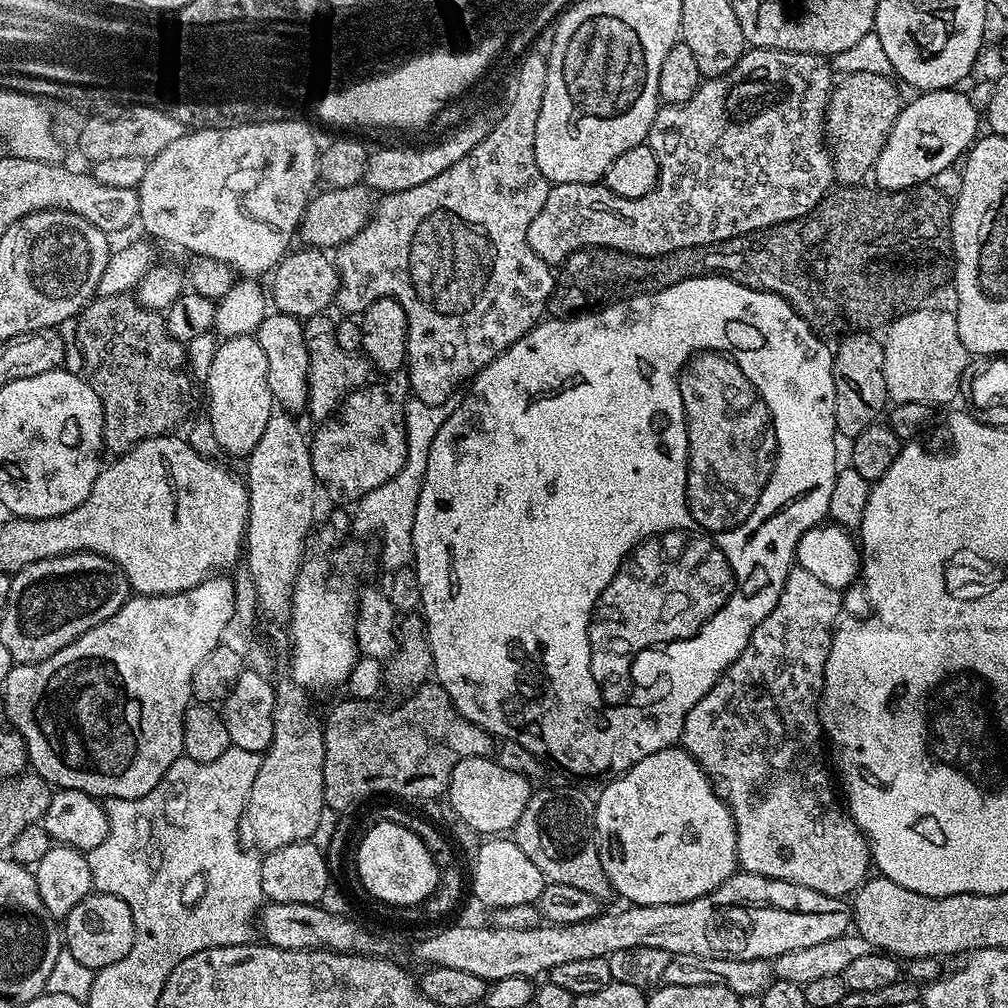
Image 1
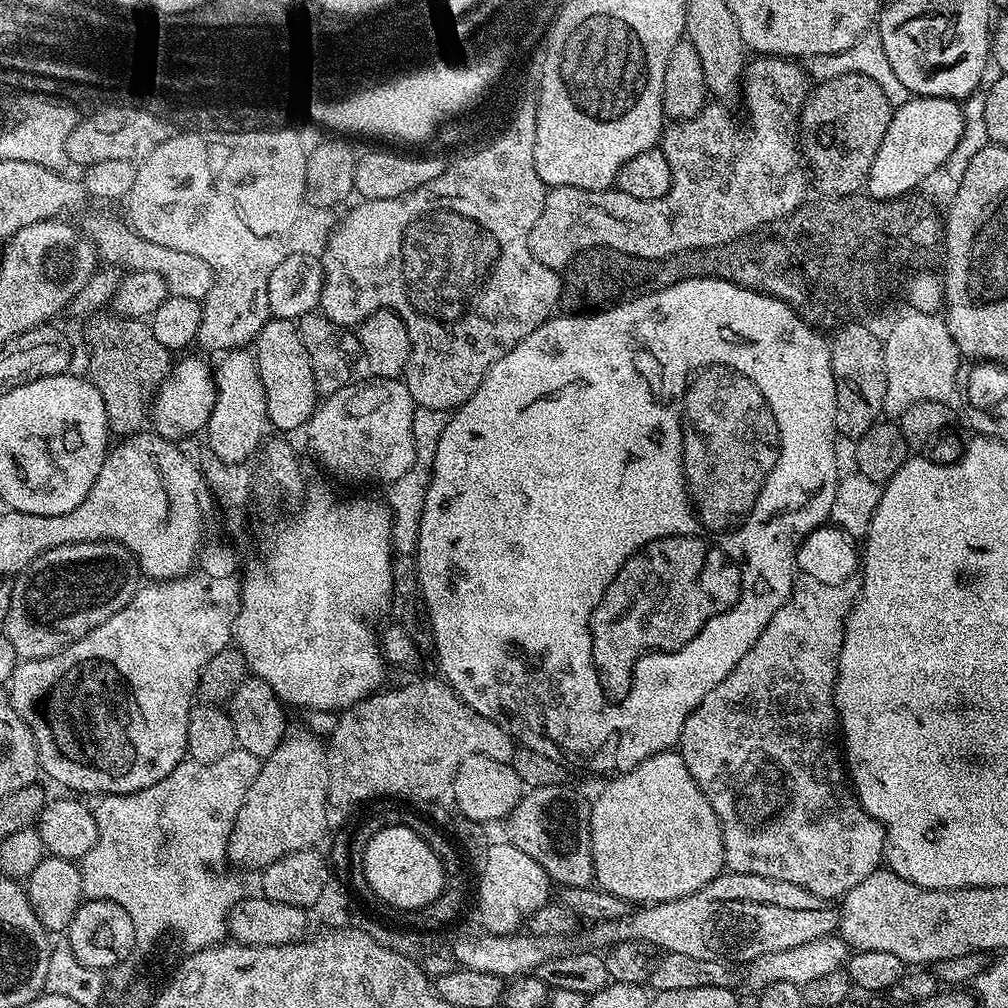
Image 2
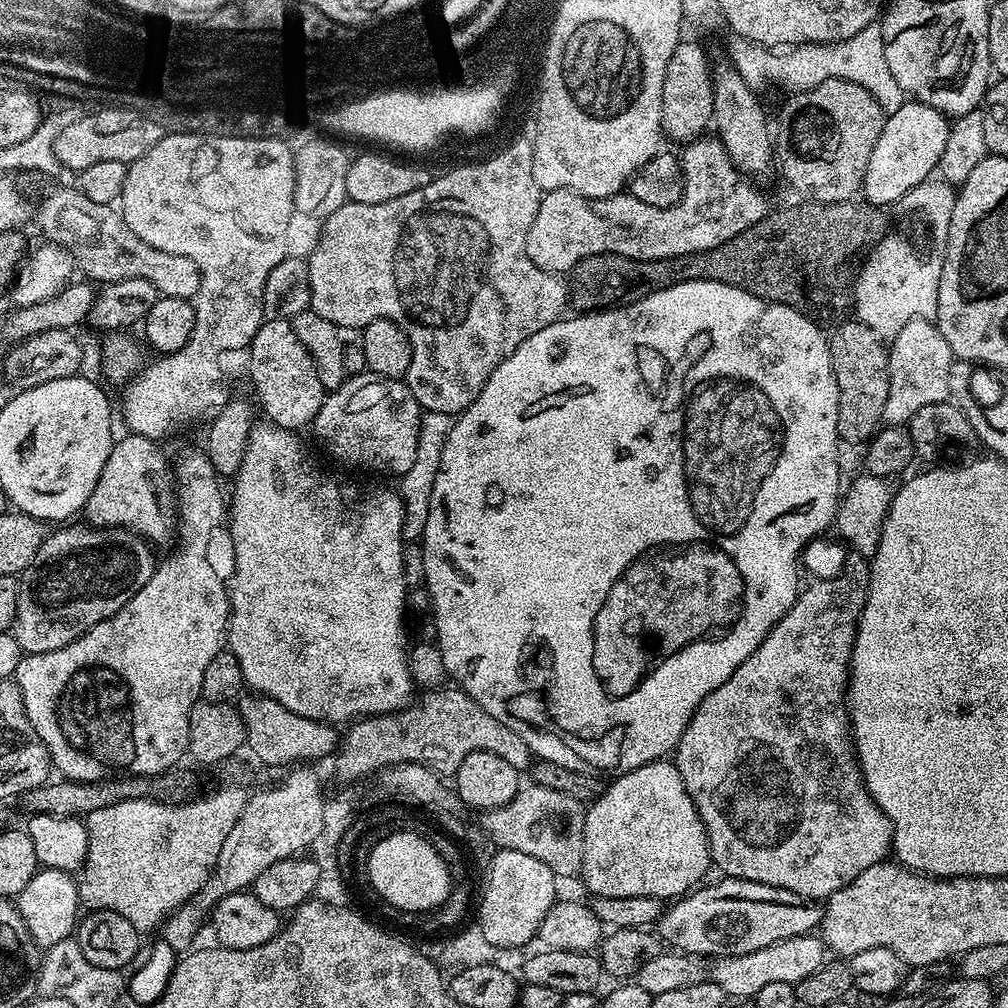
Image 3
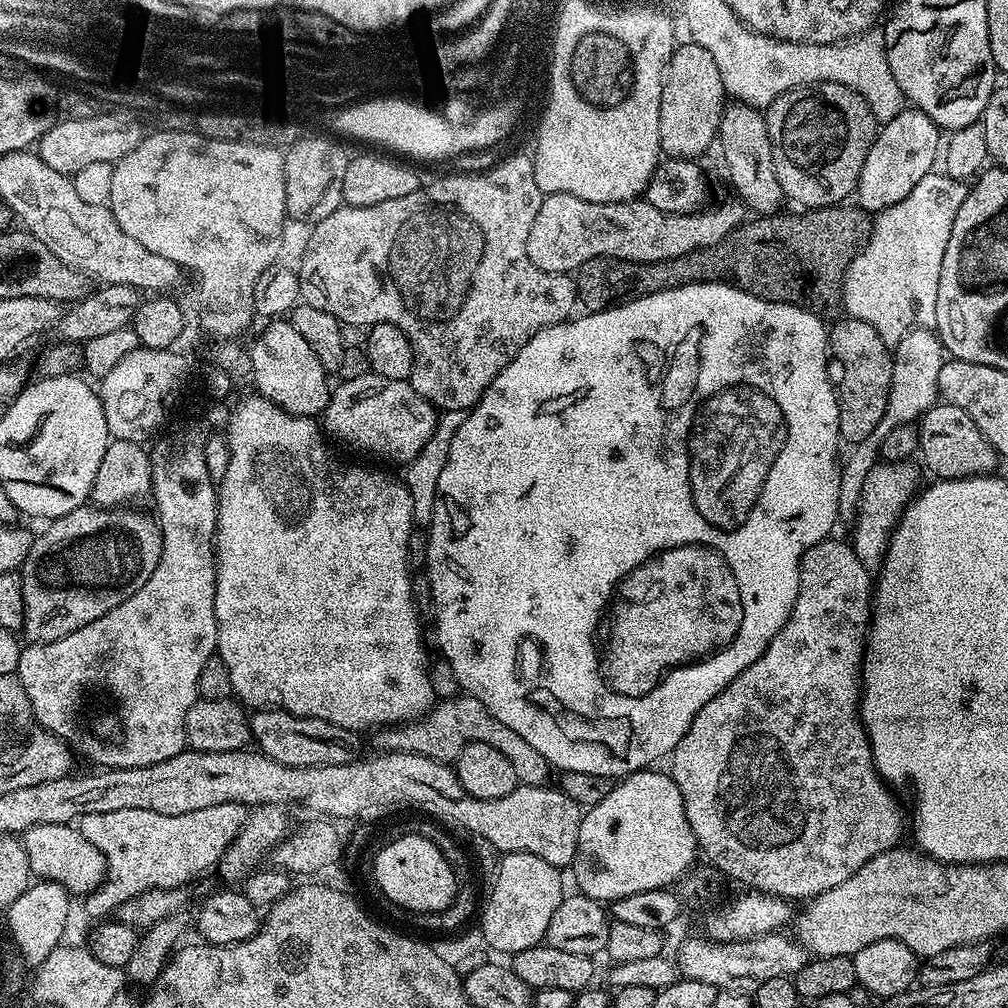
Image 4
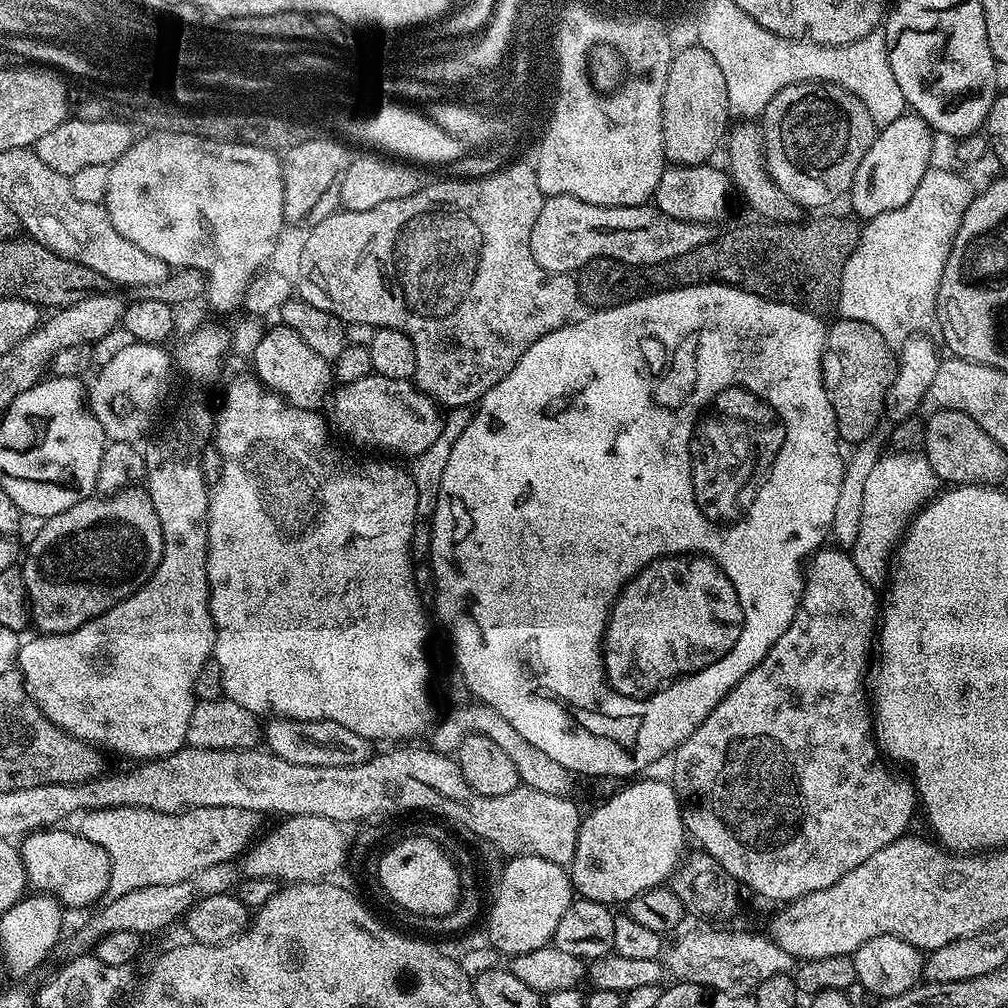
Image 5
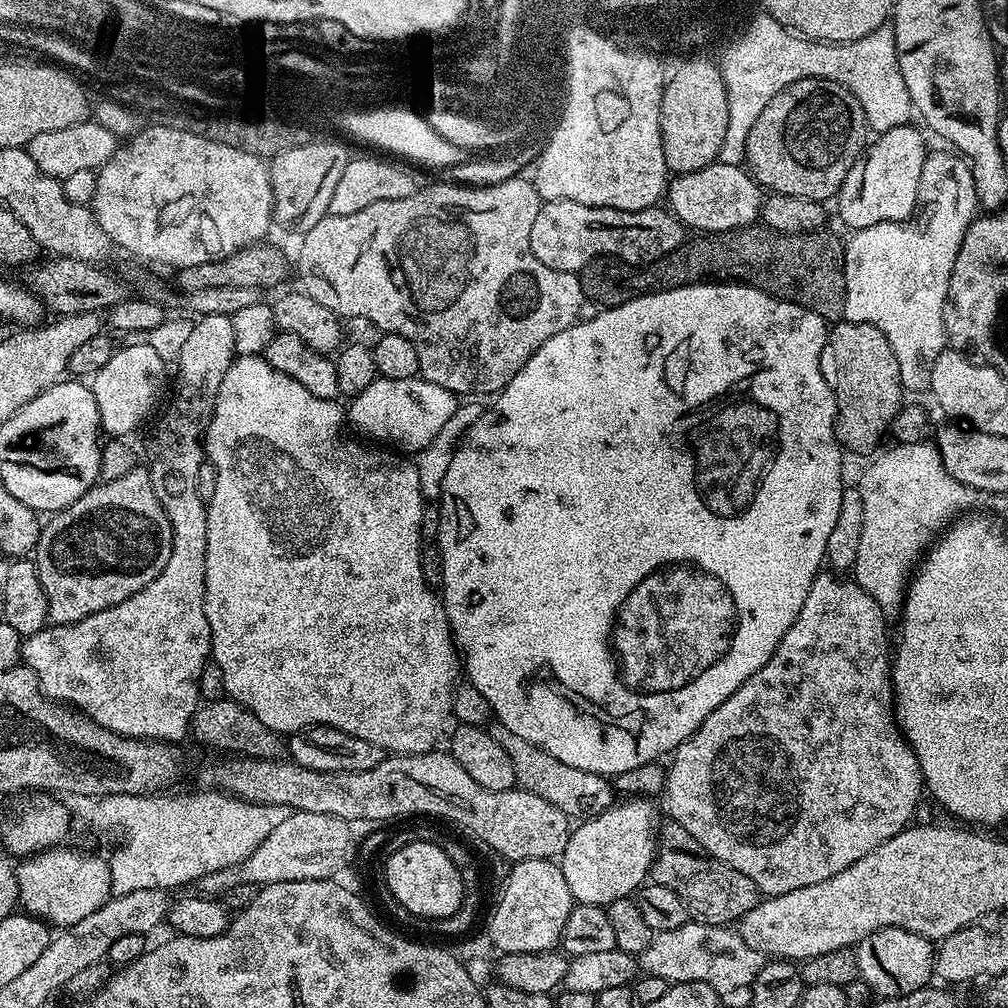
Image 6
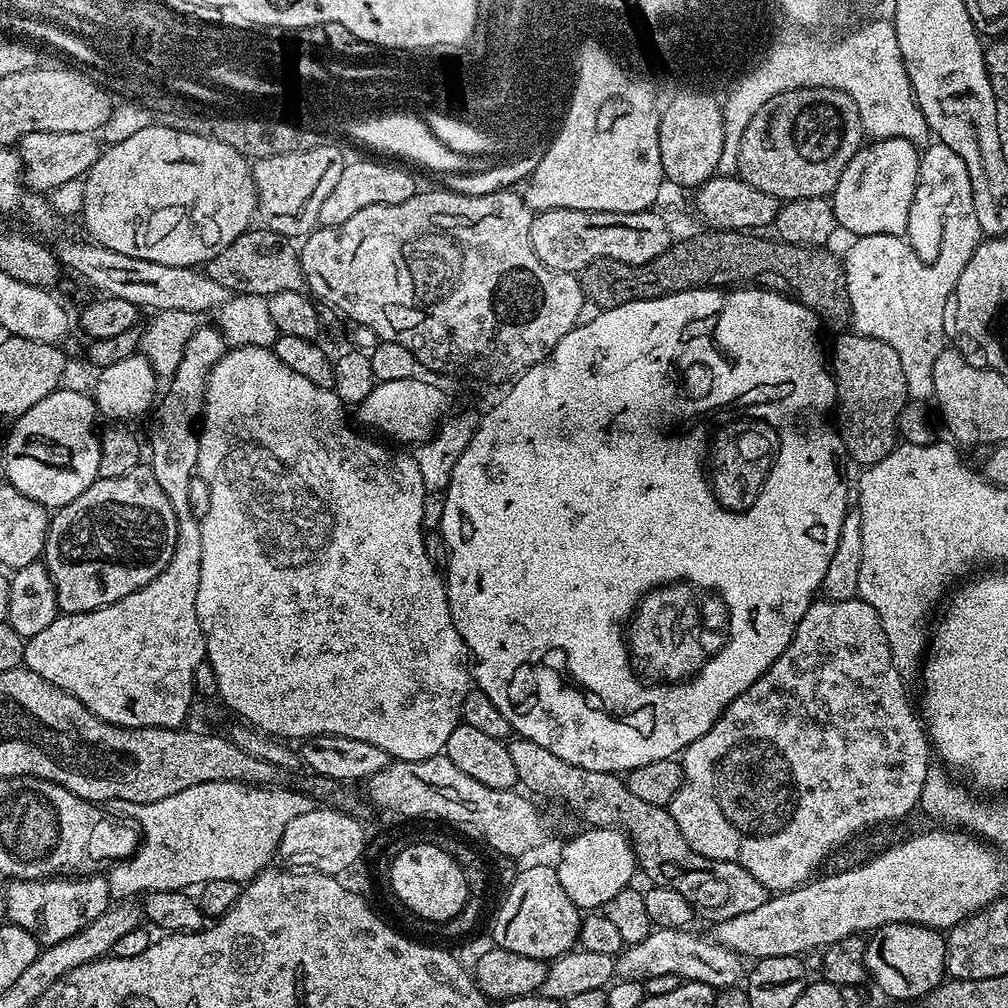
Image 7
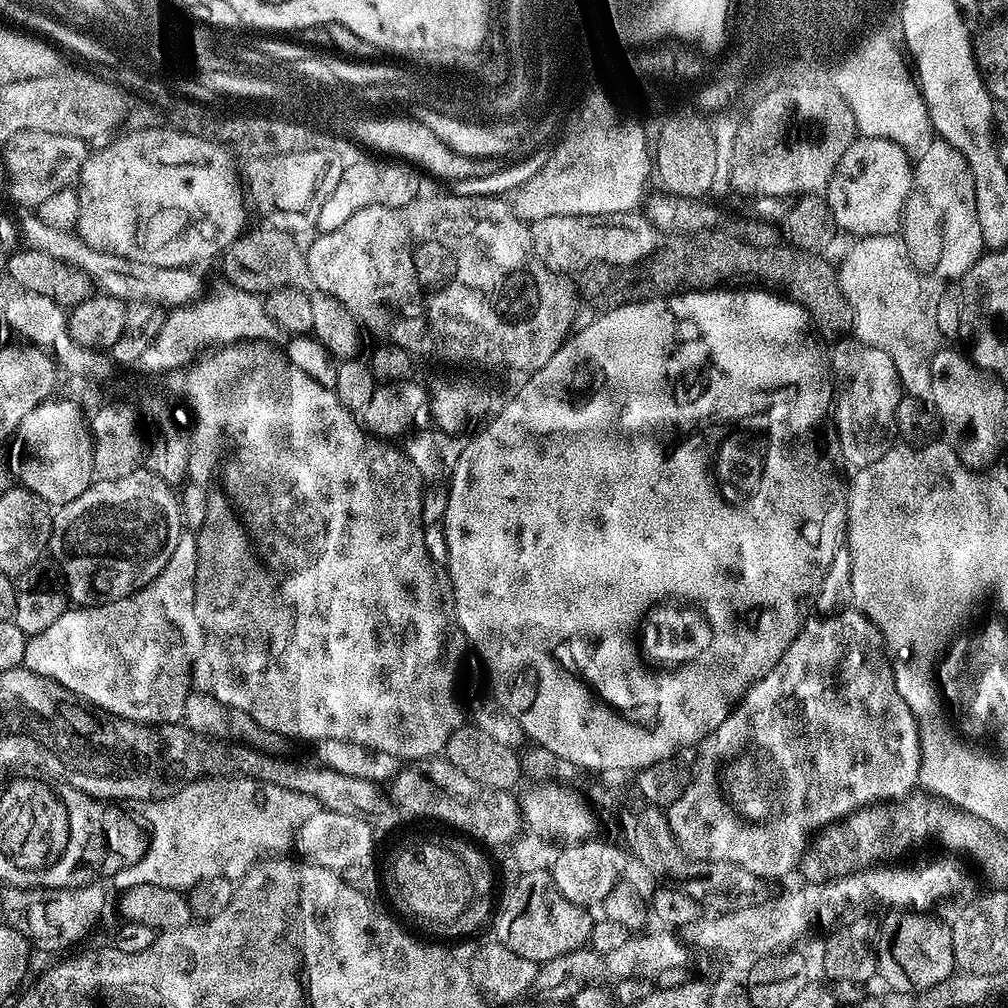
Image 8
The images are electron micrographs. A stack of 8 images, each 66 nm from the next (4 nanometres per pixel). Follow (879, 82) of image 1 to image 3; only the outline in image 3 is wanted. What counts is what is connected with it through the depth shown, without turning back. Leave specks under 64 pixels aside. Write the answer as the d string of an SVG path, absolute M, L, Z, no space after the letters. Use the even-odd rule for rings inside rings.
M827 80L805 92L789 95L789 100L780 108L780 129L774 132L774 156L780 160L780 170L785 178L801 192L801 197L818 204L833 204L855 200L861 195L866 166L870 162L870 153L878 143L878 134L886 114L882 106L870 94L858 86L858 82L845 80Z

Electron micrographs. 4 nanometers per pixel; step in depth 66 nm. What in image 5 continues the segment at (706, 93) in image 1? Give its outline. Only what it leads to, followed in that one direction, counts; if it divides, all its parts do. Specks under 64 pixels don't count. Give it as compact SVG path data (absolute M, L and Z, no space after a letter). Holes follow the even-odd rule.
M549 196L545 199L534 230L530 230L530 254L547 272L572 274L586 262L599 256L613 256L623 264L661 264L710 238L703 224L691 224L662 214L659 208L639 204L637 208L607 208L582 202L573 196Z

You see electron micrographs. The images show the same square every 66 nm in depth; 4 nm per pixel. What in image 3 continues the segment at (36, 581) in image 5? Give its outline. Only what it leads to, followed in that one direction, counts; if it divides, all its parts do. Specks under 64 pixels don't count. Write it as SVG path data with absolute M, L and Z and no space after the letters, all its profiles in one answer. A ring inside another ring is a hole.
M72 526L57 527L60 528L57 532L56 529L49 531L42 546L38 546L38 554L34 554L30 566L26 566L18 577L18 610L10 631L21 653L49 652L74 642L86 634L86 630L122 610L122 606L126 606L126 602L130 602L130 598L134 598L134 594L142 590L146 582L150 582L156 569L158 560L152 557L153 549L149 541L137 532L131 532L128 528L68 527Z

